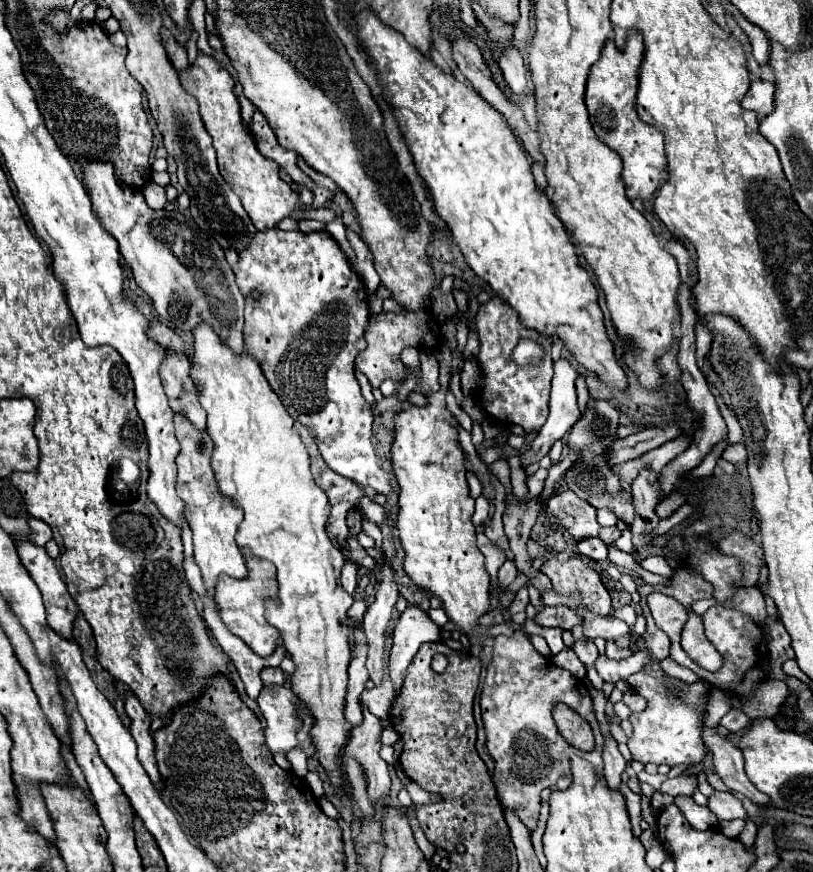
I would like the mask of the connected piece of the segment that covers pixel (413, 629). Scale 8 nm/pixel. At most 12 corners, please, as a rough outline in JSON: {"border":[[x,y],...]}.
{"border":[[411,606],[391,638],[389,678],[399,694],[419,646],[439,640],[441,628]]}

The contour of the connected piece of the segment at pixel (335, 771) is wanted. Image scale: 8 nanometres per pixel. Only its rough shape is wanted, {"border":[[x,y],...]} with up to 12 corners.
{"border":[[193,330],[239,548],[277,568],[293,692],[333,786],[353,596],[331,504],[259,360]]}

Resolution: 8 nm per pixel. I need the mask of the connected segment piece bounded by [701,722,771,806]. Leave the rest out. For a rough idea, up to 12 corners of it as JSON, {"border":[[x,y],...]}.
{"border":[[703,722],[703,742],[727,788],[755,804],[771,800],[745,776],[741,750]]}

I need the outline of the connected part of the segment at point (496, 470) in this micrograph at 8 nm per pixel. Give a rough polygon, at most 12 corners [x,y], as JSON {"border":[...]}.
{"border":[[505,460],[489,466],[504,487],[510,483],[510,467]]}

